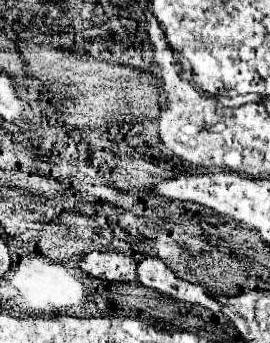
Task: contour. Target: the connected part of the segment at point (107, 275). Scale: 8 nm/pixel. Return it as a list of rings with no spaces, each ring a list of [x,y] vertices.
[[[89,252],[81,260],[81,268],[101,280],[109,282],[135,282],[137,280],[137,262],[125,254],[107,254],[107,252]]]

